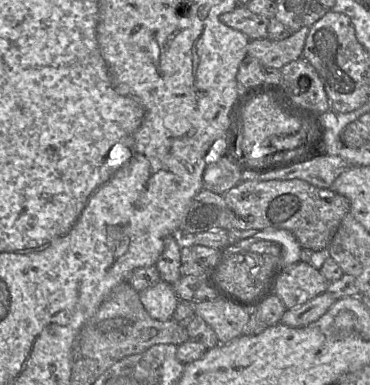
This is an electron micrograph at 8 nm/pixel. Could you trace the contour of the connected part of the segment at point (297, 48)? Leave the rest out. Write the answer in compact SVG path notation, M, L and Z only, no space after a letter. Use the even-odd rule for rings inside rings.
M302 26L282 40L274 41L268 38L250 40L247 56L256 58L264 68L281 69L284 65L302 57L309 28Z

